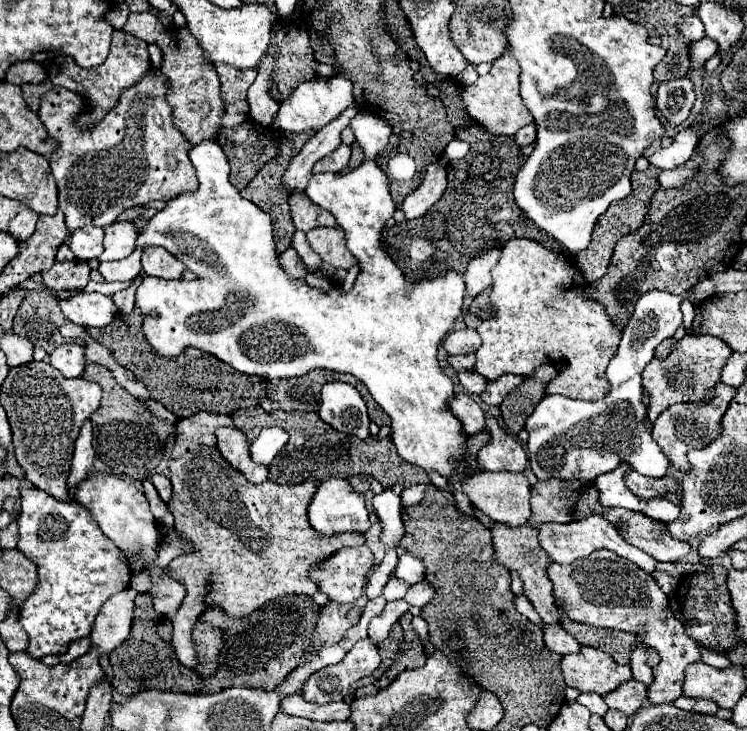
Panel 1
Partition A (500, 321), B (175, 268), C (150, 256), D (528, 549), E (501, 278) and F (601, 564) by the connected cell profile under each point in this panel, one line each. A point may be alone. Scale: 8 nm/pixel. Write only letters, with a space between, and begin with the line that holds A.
A E
B C
D
F

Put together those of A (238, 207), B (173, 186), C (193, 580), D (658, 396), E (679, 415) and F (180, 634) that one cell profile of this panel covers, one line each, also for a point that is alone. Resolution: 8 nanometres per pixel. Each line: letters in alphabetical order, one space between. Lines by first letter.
A
B
C F
D
E

